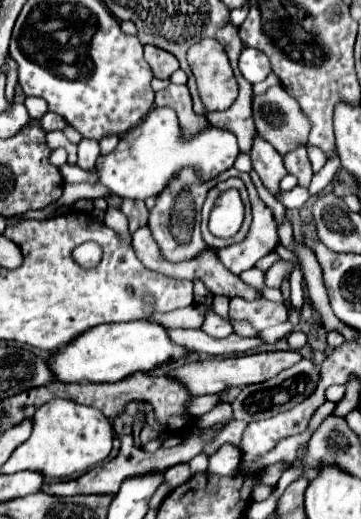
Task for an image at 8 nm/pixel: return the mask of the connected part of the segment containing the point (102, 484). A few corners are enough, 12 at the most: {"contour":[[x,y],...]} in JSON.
{"contour":[[190,435],[156,453],[122,437],[112,461],[76,479],[44,483],[46,495],[116,493],[124,479],[188,463],[202,451]]}

